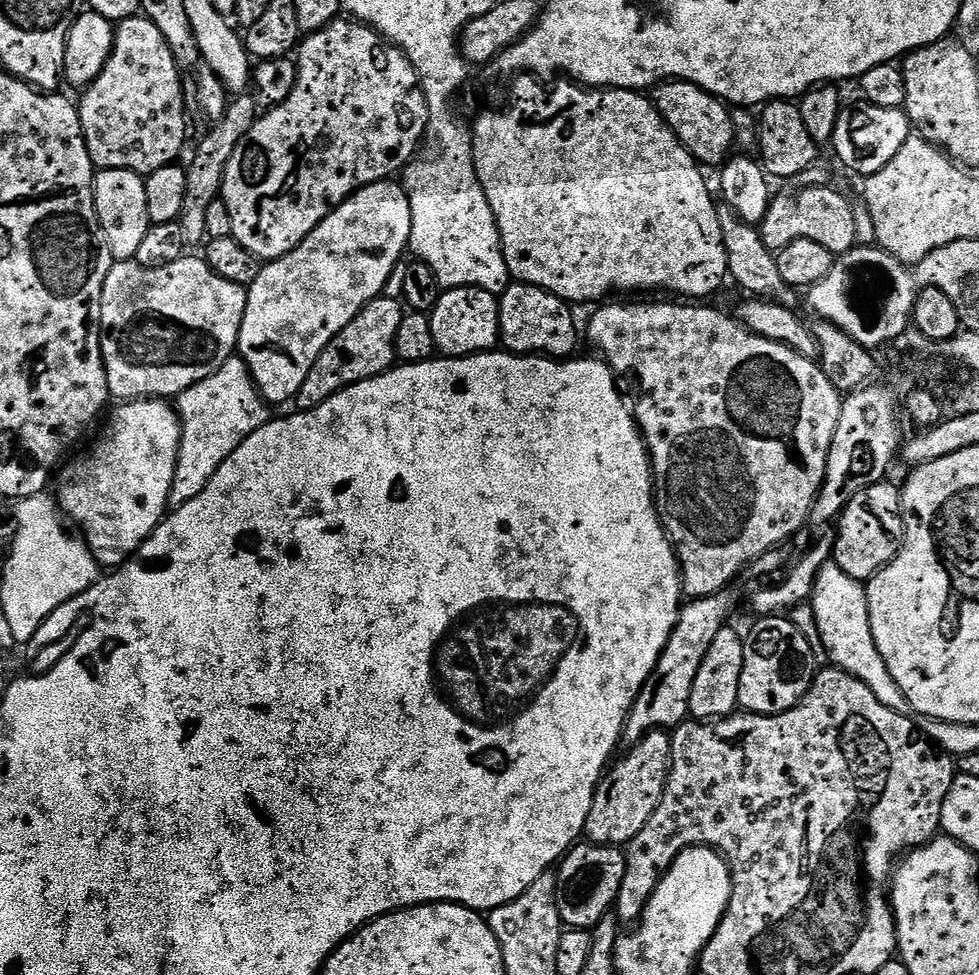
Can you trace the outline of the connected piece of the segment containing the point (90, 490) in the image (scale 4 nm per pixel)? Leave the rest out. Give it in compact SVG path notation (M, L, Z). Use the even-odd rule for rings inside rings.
M167 399L130 400L116 407L120 408L114 409L115 407L113 407L111 409L111 412L113 411L112 417L109 418L108 425L105 426L104 433L100 436L100 441L98 441L85 456L80 456L77 460L69 459L67 463L59 469L58 480L60 476L60 485L54 489L54 495L59 503L60 511L64 513L65 517L67 517L73 525L76 523L77 526L80 527L80 529L78 529L79 535L92 552L92 557L108 570L115 570L119 568L124 561L132 559L137 550L147 542L149 534L160 525L160 521L164 519L166 513L169 511L168 495L172 489L174 470L178 462L178 454L180 453L180 414Z

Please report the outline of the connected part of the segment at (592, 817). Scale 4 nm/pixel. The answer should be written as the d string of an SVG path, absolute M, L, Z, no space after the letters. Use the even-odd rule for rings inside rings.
M667 731L651 732L631 745L629 756L617 759L600 777L596 793L586 818L584 836L593 844L626 846L650 822L650 814L658 810L666 790L668 771L672 761L672 738Z

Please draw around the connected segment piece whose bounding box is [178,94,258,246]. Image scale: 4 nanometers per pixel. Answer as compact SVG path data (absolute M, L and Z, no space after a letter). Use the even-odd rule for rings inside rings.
M248 94L237 95L229 103L224 115L215 121L213 128L216 129L196 148L197 156L192 160L192 168L187 169L186 202L178 221L182 228L185 245L197 244L200 246L205 243L207 237L206 212L210 204L221 195L226 166L230 162L230 158L234 158L234 150L238 150L238 146L246 138L246 134L250 134L250 130L258 119L257 101L251 95L249 96Z

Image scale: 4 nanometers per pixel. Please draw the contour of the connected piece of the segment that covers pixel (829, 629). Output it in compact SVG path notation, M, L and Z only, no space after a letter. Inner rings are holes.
M835 562L826 563L816 579L816 589L812 592L810 605L829 661L846 674L866 682L866 686L870 686L874 698L878 698L882 706L890 706L890 710L903 716L912 716L910 702L902 694L898 682L890 678L890 670L886 670L886 662L882 662L882 654L878 654L876 649L874 630L870 628L870 610L865 585L850 578L850 574L846 574L846 570L842 570Z

